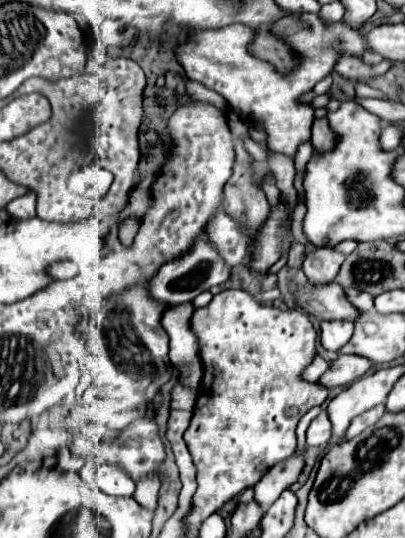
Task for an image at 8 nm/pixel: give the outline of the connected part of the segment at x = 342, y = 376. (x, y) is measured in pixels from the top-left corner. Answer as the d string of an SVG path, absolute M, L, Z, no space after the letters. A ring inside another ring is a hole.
M340 355L330 369L322 375L320 383L326 387L338 387L338 385L350 385L358 377L366 375L372 369L372 363L366 361L366 357L358 355Z

